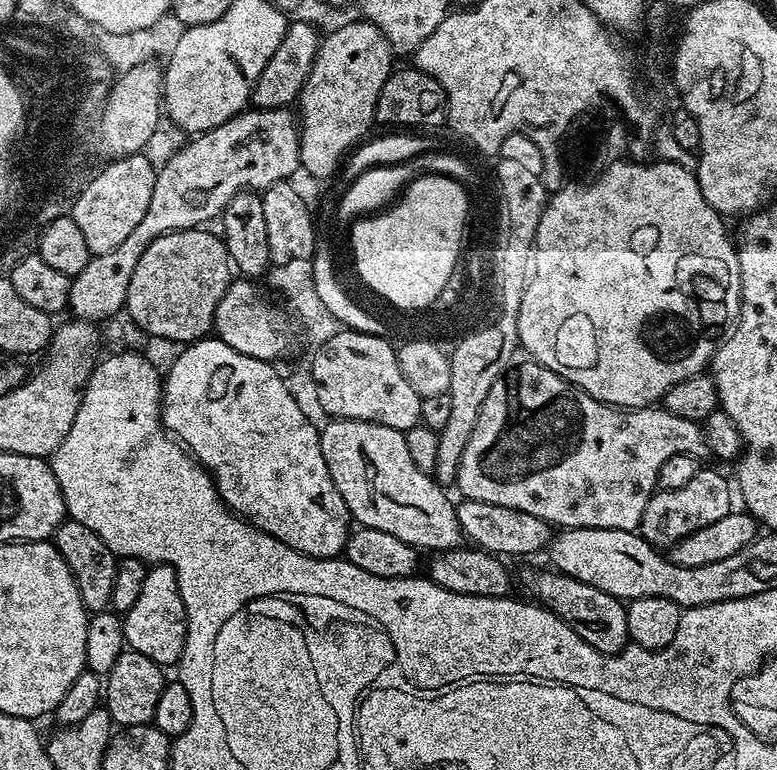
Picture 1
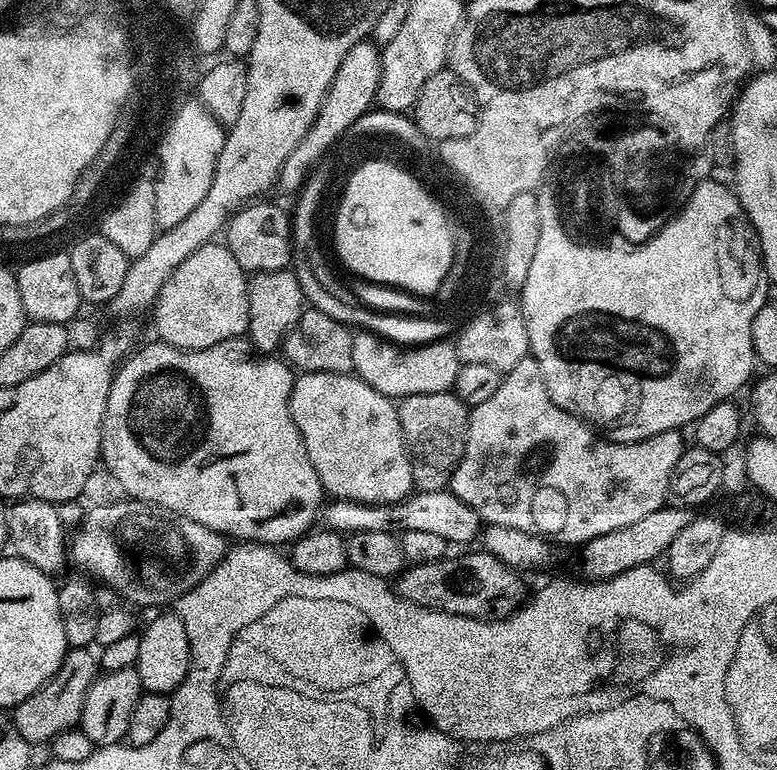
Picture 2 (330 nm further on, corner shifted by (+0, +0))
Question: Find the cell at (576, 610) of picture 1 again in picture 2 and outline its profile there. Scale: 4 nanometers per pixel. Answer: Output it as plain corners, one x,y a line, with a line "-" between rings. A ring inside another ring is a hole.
475,551
468,552
465,556
454,557
455,555
453,555
451,558
445,558
438,562
426,562
405,567
404,571
395,577
394,590
406,602
414,602
414,606
423,609
429,608
446,614
458,614
475,620
494,620
511,616
526,600
524,580
520,577
523,575
517,569
498,562
498,558
494,558
488,552

